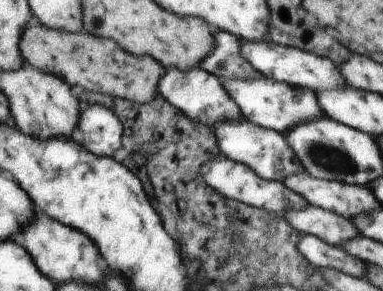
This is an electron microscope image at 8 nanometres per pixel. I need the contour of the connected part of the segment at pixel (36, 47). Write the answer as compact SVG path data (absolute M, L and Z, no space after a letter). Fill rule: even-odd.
M36 21L26 29L21 49L25 60L34 68L63 77L72 86L102 92L118 99L134 100L140 104L154 103L160 94L160 82L168 68L153 56L134 56L126 52L116 40L84 32L54 30Z

